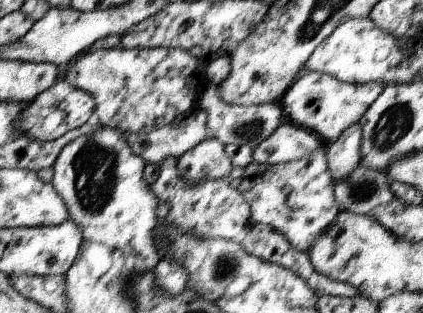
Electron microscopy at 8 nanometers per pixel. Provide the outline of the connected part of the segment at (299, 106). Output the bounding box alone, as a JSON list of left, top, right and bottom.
[280,71,385,146]

